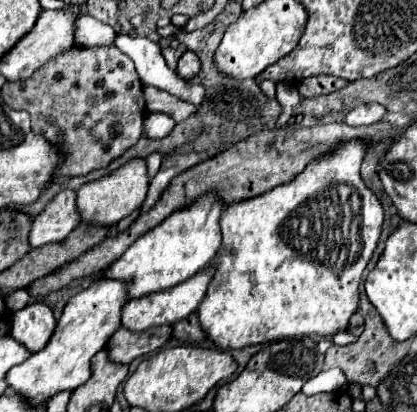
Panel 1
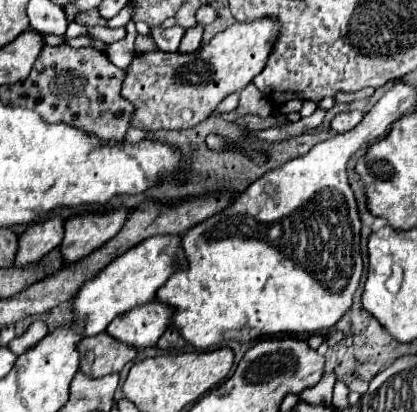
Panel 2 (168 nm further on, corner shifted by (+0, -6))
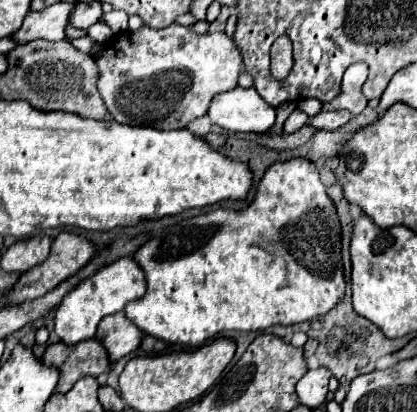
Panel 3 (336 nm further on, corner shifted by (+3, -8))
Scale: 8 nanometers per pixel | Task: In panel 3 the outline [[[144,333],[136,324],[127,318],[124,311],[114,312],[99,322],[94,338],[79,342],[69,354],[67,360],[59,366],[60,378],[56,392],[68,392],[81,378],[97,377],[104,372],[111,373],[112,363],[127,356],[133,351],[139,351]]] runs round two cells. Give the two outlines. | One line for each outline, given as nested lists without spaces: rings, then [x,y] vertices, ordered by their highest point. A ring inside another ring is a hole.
[[[124,311],[114,312],[99,322],[94,338],[105,346],[109,360],[116,363],[133,351],[139,351],[144,333],[127,318]]]
[[[95,338],[79,342],[67,360],[59,366],[60,378],[56,392],[68,392],[81,378],[111,373],[112,362],[103,343]]]

